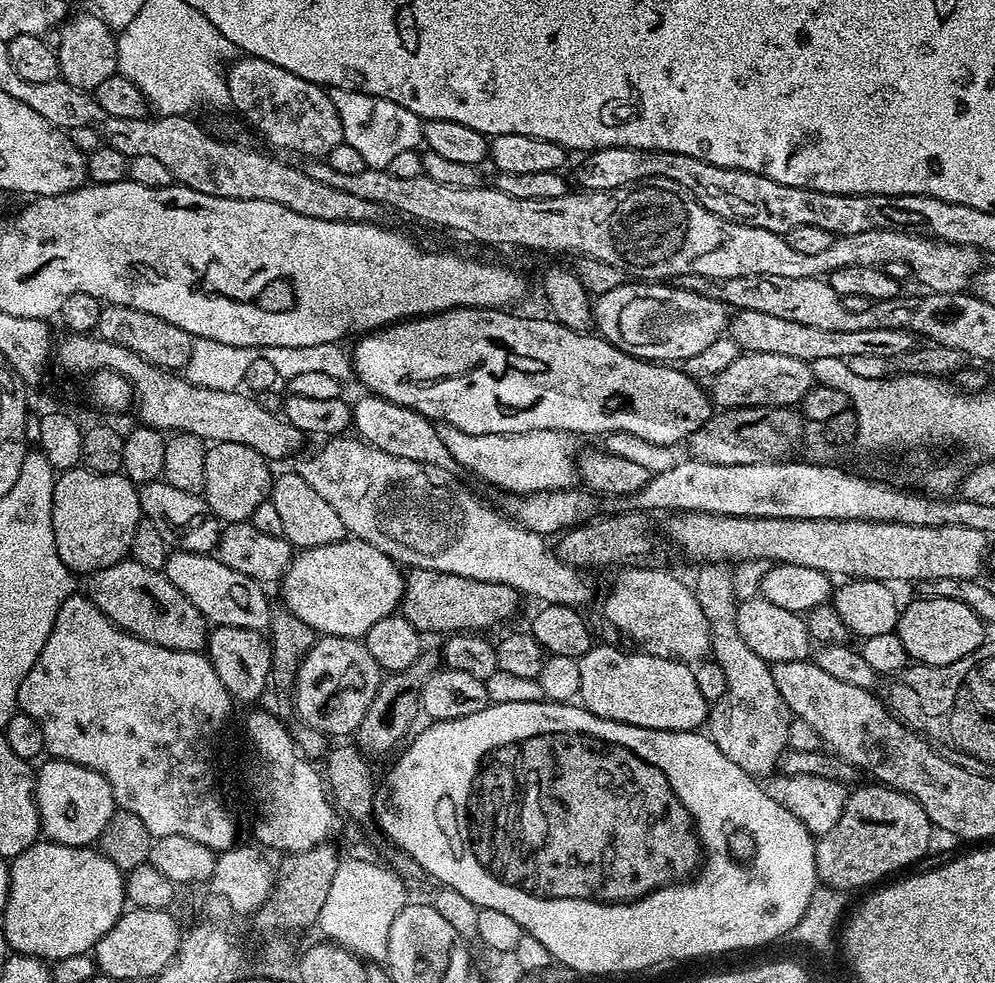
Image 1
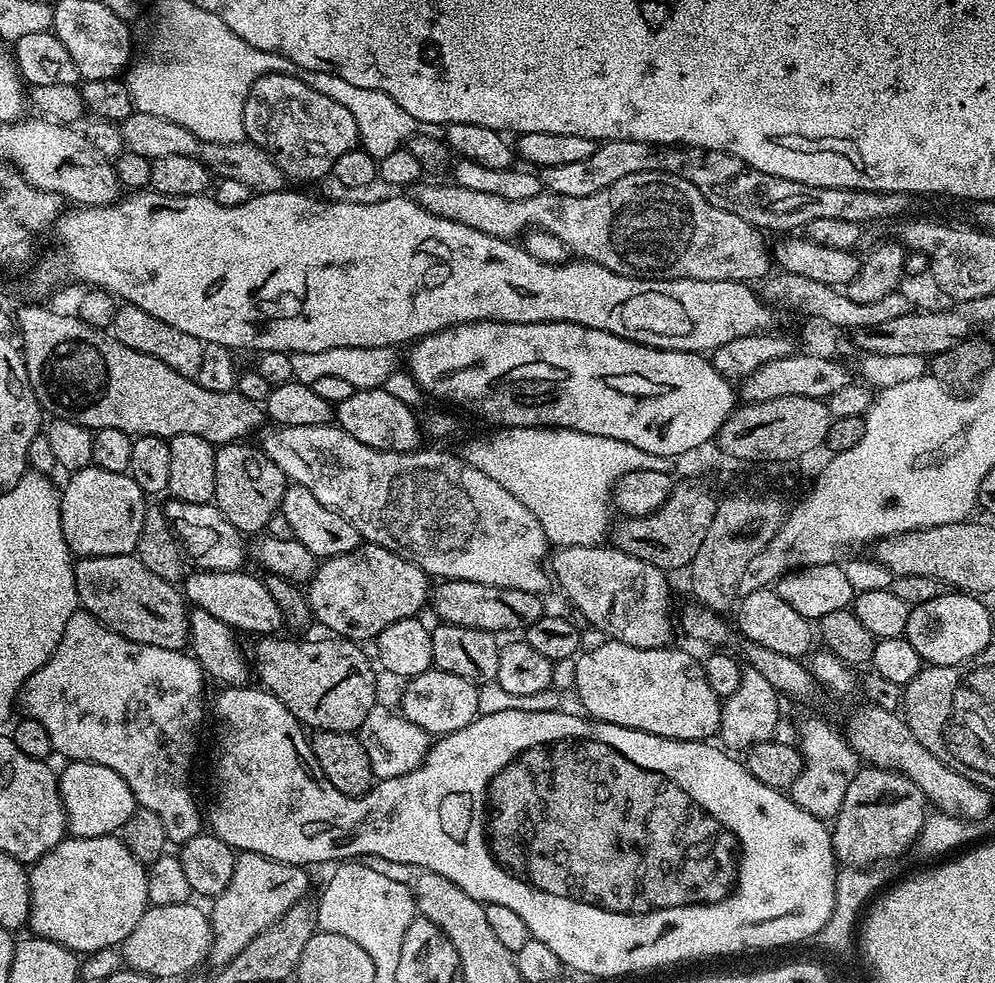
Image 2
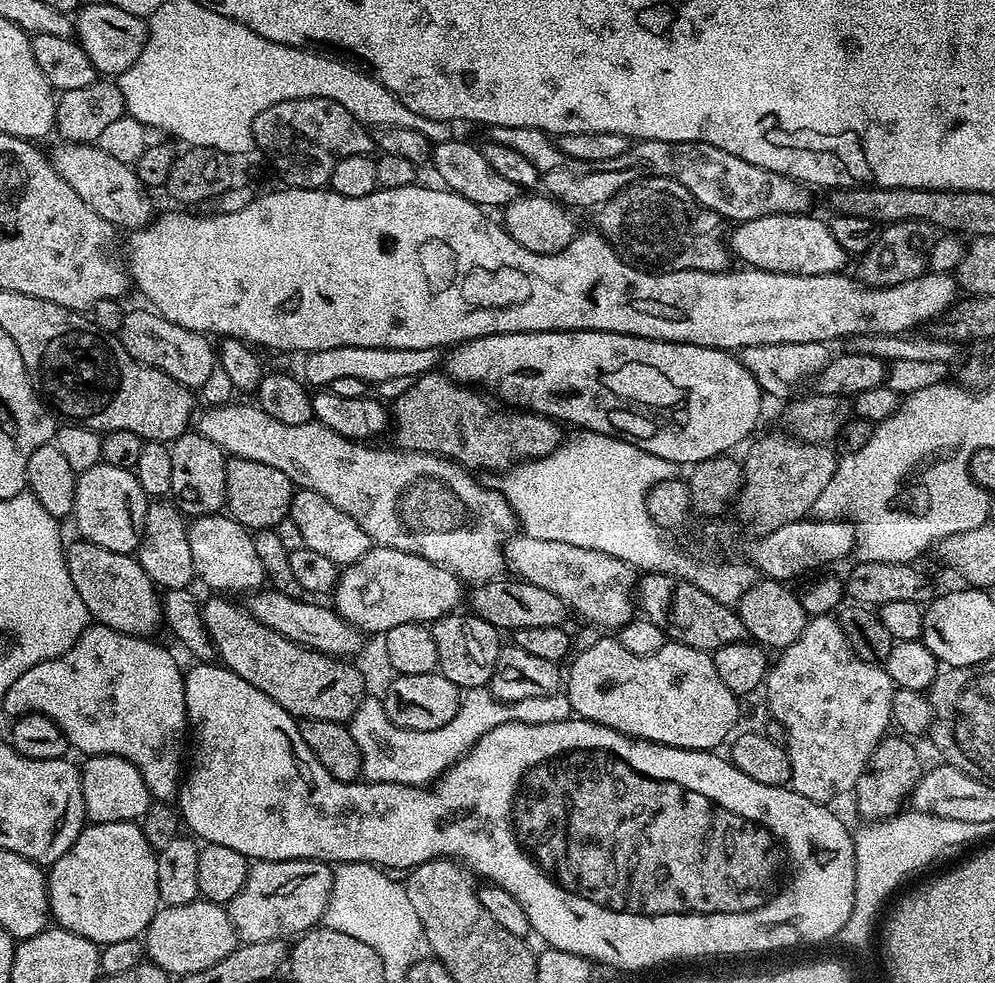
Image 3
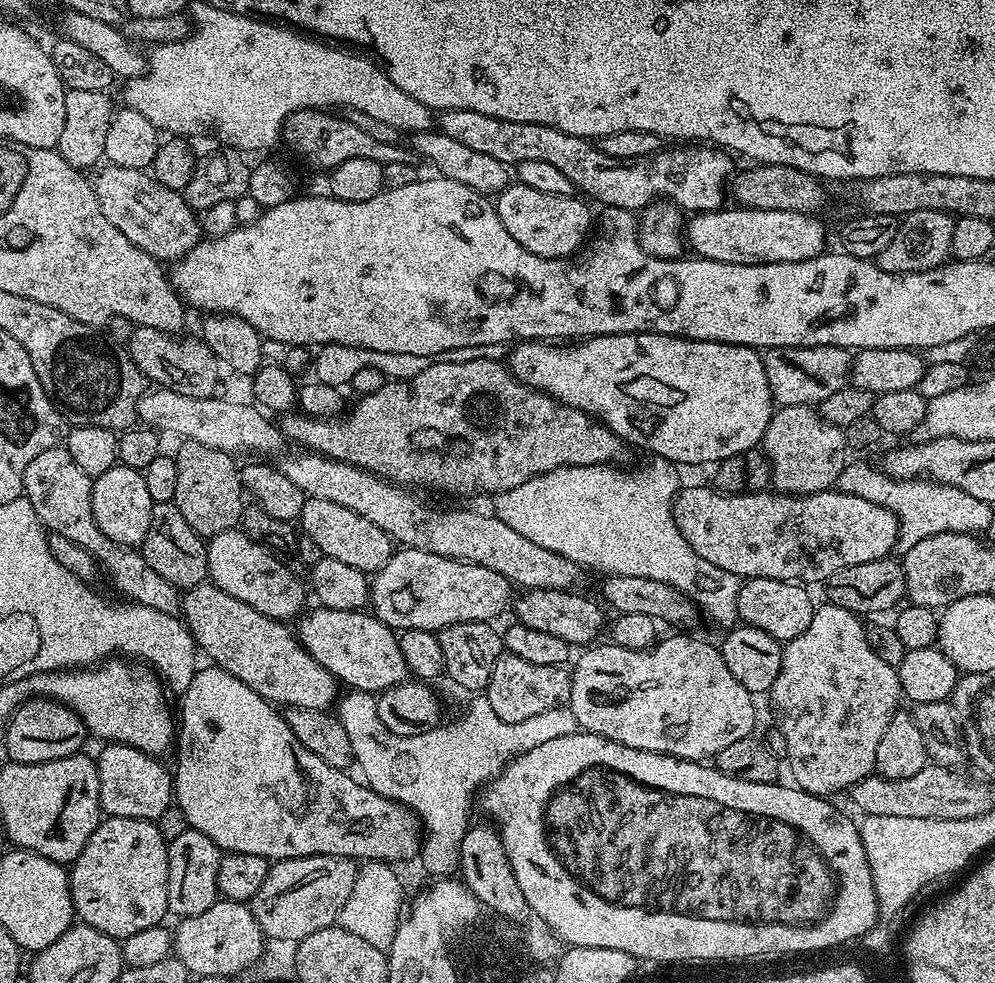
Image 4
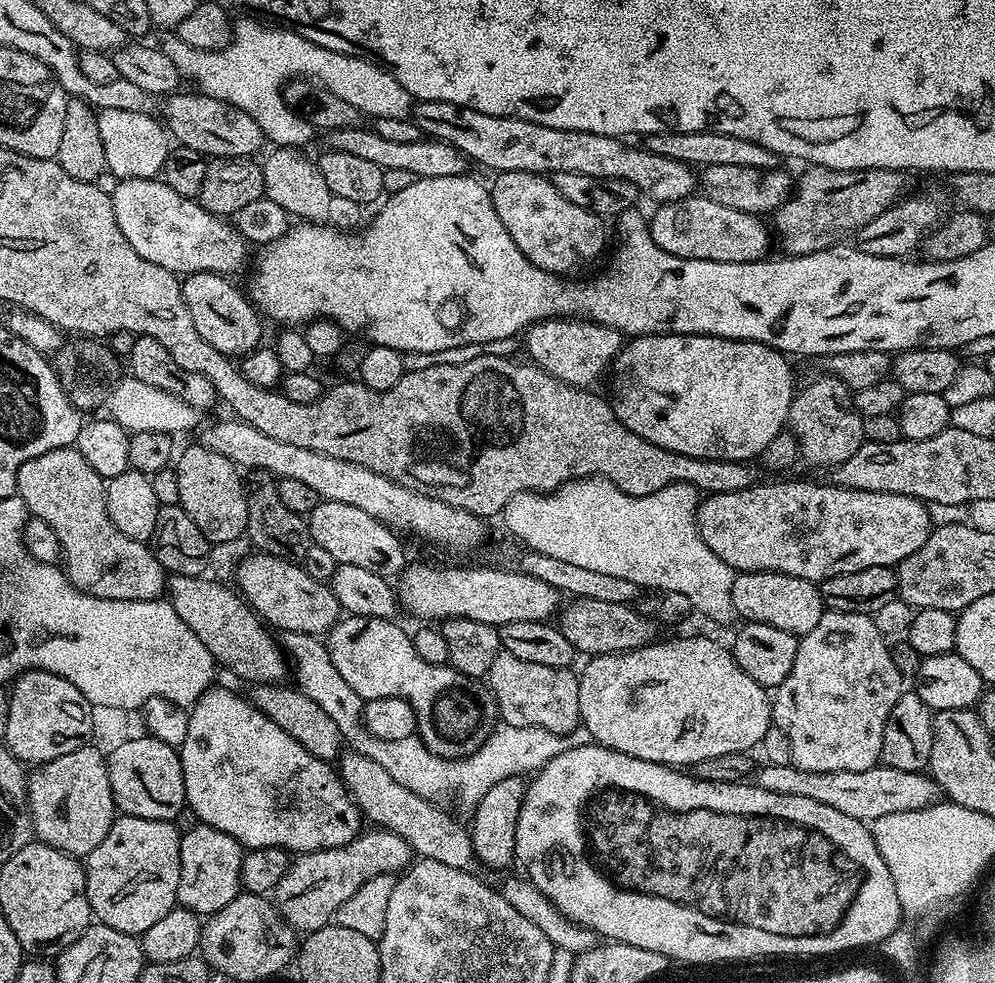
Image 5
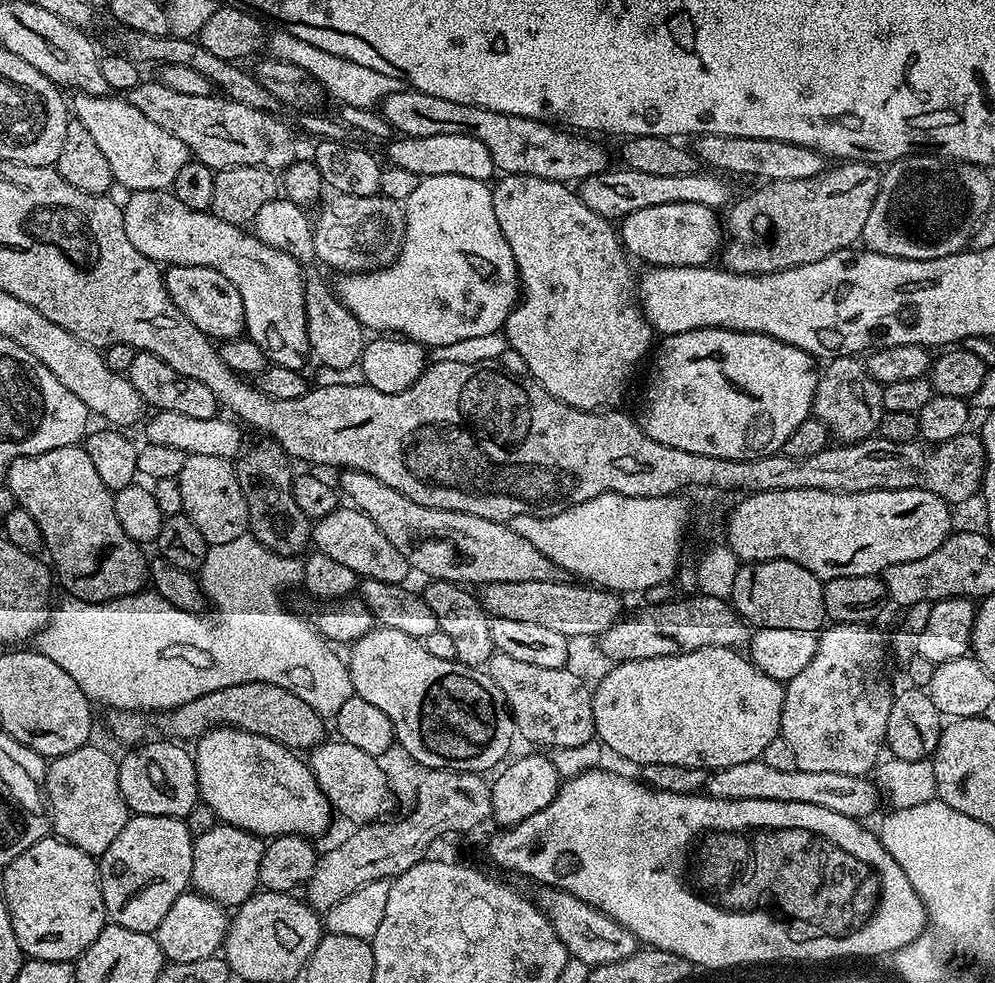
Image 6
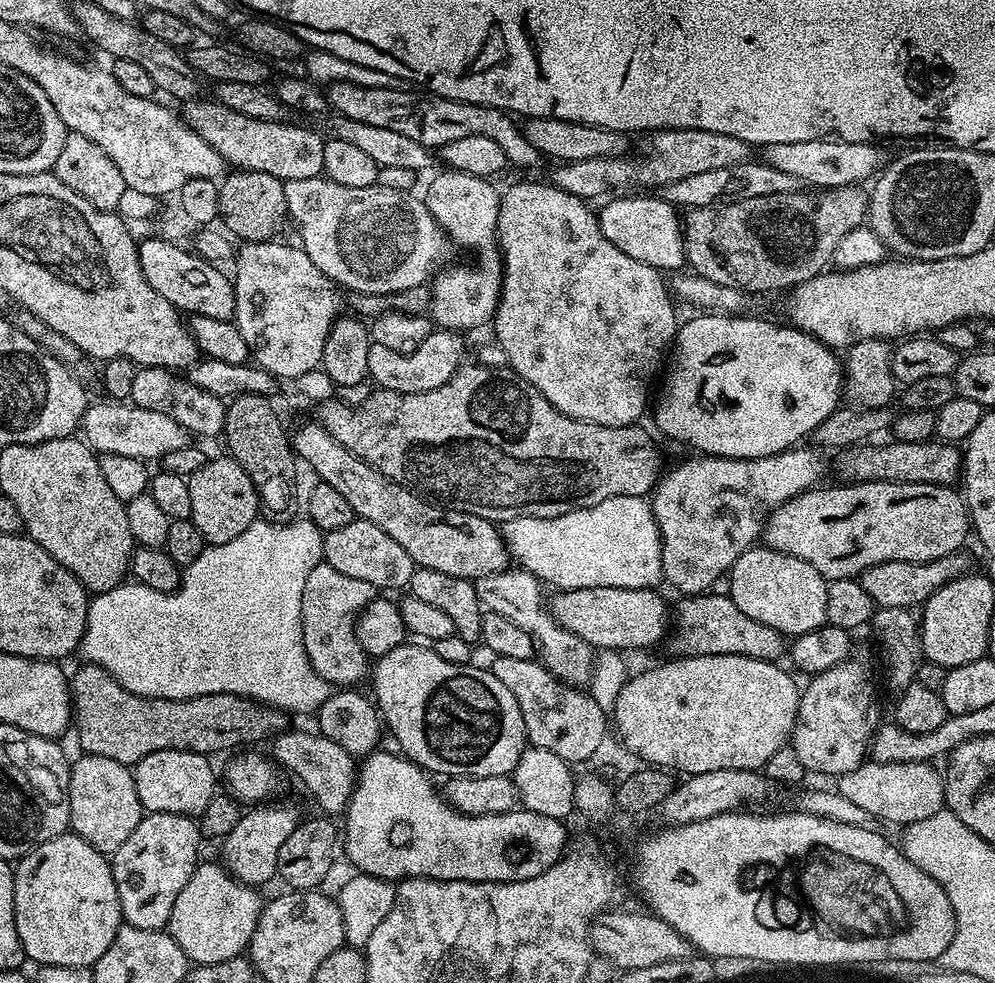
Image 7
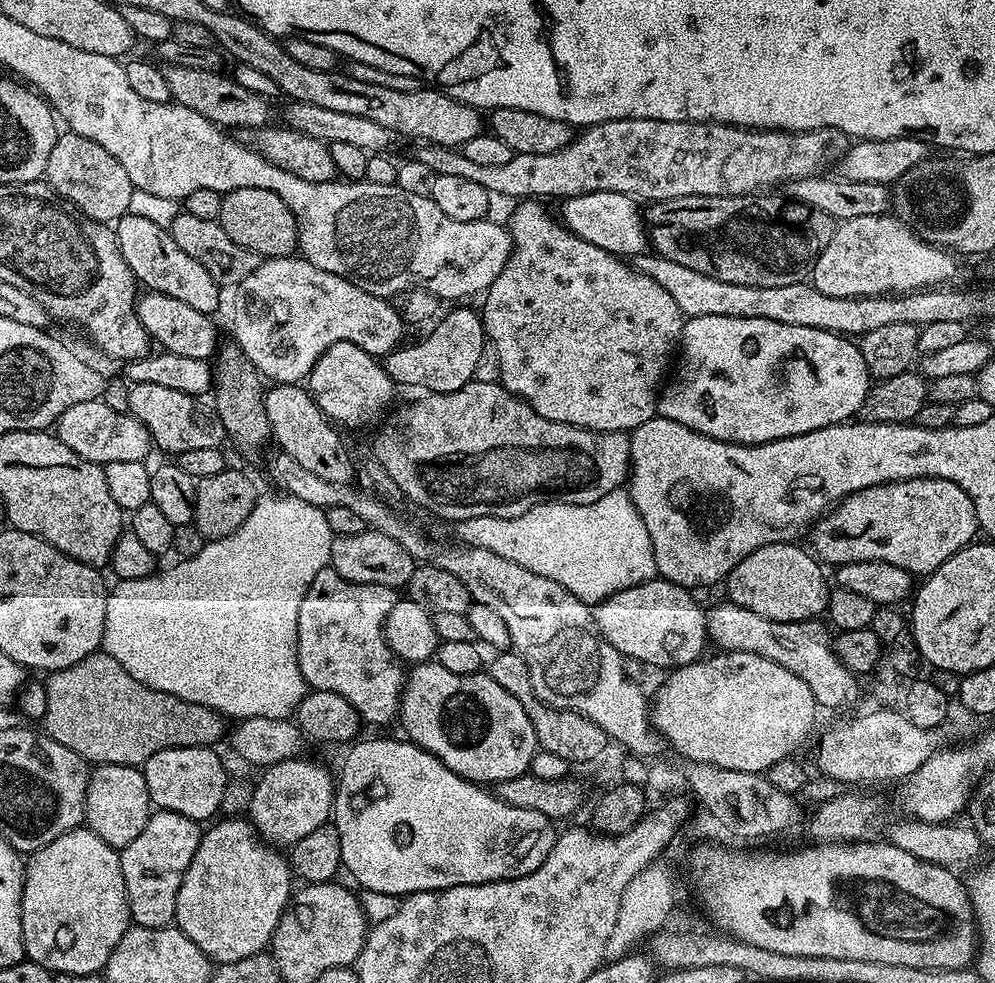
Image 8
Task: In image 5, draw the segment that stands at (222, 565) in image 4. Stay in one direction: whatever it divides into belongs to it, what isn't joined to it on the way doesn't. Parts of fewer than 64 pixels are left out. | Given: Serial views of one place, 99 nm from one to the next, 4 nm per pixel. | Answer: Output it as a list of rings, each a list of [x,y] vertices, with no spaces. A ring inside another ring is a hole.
[[[261,551],[252,555],[256,556],[245,555],[236,565],[234,581],[236,580],[237,585],[235,584],[235,587],[248,607],[260,617],[265,625],[271,626],[273,629],[280,628],[281,633],[301,632],[302,634],[323,637],[333,628],[336,621],[341,619],[340,603],[334,598],[331,587],[327,583],[310,578],[310,574],[306,574],[306,570],[299,563],[279,560],[276,556],[268,556]]]

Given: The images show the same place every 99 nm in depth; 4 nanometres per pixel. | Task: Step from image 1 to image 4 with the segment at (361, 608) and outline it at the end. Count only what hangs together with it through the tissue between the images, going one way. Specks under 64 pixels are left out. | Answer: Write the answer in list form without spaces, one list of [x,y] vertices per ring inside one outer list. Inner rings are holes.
[[[401,547],[393,551],[391,558],[375,572],[370,580],[370,611],[379,618],[387,628],[403,630],[426,630],[439,633],[440,629],[471,620],[495,621],[495,616],[500,616],[504,611],[509,611],[514,600],[514,585],[502,574],[494,570],[486,570],[486,566],[470,564],[463,560],[451,560],[426,550]]]

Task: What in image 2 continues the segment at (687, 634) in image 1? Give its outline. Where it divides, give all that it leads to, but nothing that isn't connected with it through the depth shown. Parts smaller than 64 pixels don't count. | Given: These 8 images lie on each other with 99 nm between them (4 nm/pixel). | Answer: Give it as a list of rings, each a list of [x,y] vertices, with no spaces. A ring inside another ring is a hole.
[[[570,546],[557,547],[550,556],[550,572],[560,583],[564,596],[597,628],[605,632],[605,637],[629,644],[635,648],[667,648],[673,643],[674,608],[668,597],[669,577],[658,566],[650,566],[650,562],[642,562],[642,558],[634,558],[614,546]]]

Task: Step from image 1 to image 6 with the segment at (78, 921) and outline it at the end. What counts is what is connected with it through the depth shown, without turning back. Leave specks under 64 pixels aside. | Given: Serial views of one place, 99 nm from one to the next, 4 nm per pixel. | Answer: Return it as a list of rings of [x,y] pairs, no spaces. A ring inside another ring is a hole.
[[[129,815],[126,826],[122,826],[122,834],[118,834],[118,838],[110,842],[110,850],[98,858],[102,902],[106,902],[109,921],[118,926],[126,926],[126,930],[155,933],[162,918],[166,918],[170,906],[178,902],[183,892],[189,891],[194,862],[193,839],[192,831],[179,816]]]

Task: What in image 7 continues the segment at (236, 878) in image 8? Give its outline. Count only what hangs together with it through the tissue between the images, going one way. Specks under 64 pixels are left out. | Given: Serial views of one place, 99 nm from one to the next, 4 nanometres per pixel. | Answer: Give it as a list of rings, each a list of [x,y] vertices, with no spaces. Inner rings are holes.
[[[197,863],[190,882],[182,886],[166,925],[193,965],[226,962],[226,958],[241,955],[252,941],[262,907],[262,899],[256,893],[259,891],[253,885],[234,879],[223,863],[204,863]]]

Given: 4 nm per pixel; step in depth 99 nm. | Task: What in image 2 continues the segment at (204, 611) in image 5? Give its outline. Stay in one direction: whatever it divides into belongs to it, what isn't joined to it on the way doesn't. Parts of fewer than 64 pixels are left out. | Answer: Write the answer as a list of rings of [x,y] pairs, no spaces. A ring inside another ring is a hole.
[[[273,634],[270,636],[261,636],[261,637],[259,637],[259,639],[257,639],[255,641],[257,643],[256,649],[254,649],[253,652],[250,652],[250,660],[251,660],[251,663],[254,665],[255,679],[257,676],[257,678],[261,680],[261,681],[260,680],[257,680],[257,681],[259,681],[259,683],[262,685],[264,691],[269,692],[270,694],[274,694],[274,698],[278,698],[278,702],[282,702],[282,706],[286,706],[286,710],[290,710],[290,714],[294,714],[294,718],[296,720],[299,720],[301,725],[308,727],[308,724],[309,724],[309,726],[312,727],[312,730],[319,730],[321,732],[356,732],[362,726],[362,722],[366,722],[366,714],[370,714],[370,710],[378,702],[378,696],[376,696],[376,676],[374,673],[372,673],[373,661],[370,659],[370,656],[369,656],[370,661],[368,661],[367,654],[364,653],[362,649],[360,649],[363,647],[361,647],[361,645],[359,643],[357,643],[357,641],[355,641],[355,640],[346,640],[343,638],[328,638],[328,639],[332,639],[332,640],[304,640],[304,639],[300,639],[300,638],[292,638],[292,639],[296,639],[296,640],[279,640],[280,638],[281,637],[276,634]]]

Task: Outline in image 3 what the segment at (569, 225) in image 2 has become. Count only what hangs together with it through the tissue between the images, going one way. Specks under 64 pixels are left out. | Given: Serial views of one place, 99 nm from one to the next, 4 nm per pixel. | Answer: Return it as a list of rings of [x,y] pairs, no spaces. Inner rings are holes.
[[[646,176],[632,181],[614,199],[595,209],[594,216],[595,231],[602,233],[612,243],[616,253],[645,270],[722,272],[729,267],[730,248],[726,243],[726,228],[724,232],[722,217],[701,206],[694,194],[690,194],[686,186],[682,186],[671,176]]]

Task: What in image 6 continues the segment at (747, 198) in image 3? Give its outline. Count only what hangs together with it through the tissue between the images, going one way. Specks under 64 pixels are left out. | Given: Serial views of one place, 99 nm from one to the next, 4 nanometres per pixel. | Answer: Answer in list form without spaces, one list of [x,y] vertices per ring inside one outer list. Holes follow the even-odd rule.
[[[404,86],[399,92],[390,94],[382,105],[382,115],[393,133],[400,136],[426,138],[429,134],[470,134],[490,150],[490,158],[494,158],[497,169],[504,174],[579,182],[606,172],[610,167],[607,150],[587,135],[548,122],[434,98],[434,94],[420,92],[417,88]]]

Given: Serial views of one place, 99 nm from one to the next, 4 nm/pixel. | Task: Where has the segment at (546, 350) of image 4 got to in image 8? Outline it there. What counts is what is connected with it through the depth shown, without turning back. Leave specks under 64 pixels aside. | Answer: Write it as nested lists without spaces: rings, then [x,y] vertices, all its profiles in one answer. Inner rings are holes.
[[[690,316],[685,319],[684,329],[680,332],[678,363],[675,365],[676,377],[663,385],[658,396],[659,415],[670,418],[674,422],[682,422],[682,426],[690,426],[698,434],[706,434],[715,440],[725,440],[731,444],[765,444],[782,438],[790,438],[798,434],[806,434],[814,430],[822,430],[831,424],[843,424],[851,421],[859,413],[866,402],[868,389],[874,381],[868,371],[866,358],[862,358],[859,343],[837,332],[818,330],[810,326],[790,326],[786,322],[774,322],[770,318],[726,318],[725,316]]]

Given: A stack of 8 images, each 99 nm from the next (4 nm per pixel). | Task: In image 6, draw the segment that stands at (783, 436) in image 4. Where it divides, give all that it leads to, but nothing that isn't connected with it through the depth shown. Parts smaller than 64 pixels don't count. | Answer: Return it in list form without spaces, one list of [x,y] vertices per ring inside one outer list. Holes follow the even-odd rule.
[[[834,356],[823,365],[820,372],[812,411],[815,419],[821,420],[839,443],[857,444],[859,440],[869,439],[877,431],[880,419],[885,414],[883,393],[883,387],[869,374],[863,359]]]

